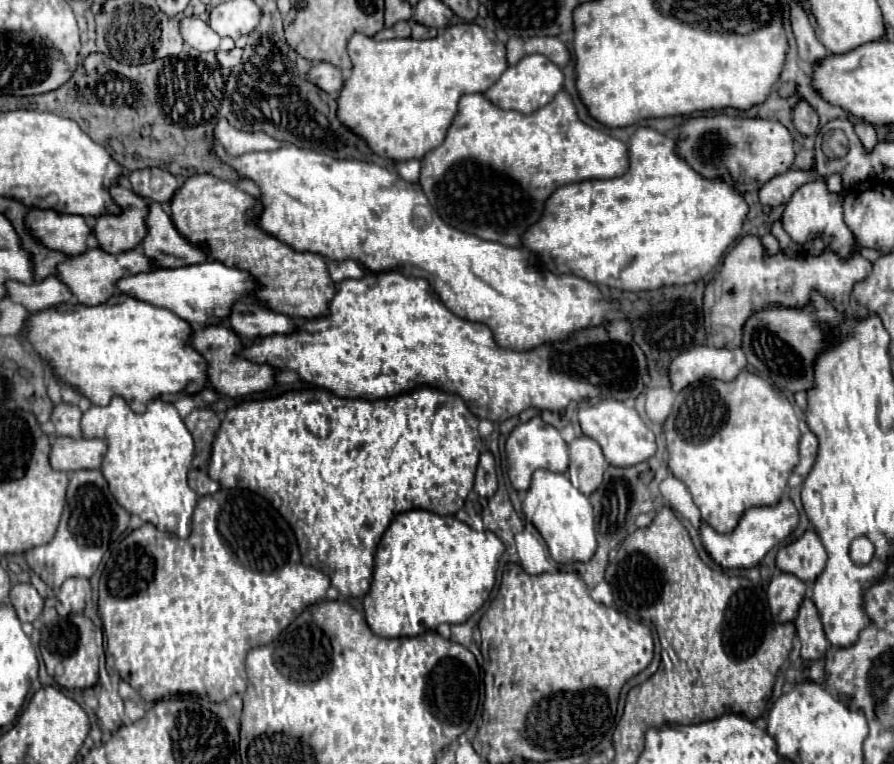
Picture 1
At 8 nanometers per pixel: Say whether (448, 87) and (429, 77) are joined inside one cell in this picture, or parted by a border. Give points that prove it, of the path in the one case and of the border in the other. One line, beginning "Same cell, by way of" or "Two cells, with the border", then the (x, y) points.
Same cell, by way of (448, 83), (441, 86), (431, 91)

